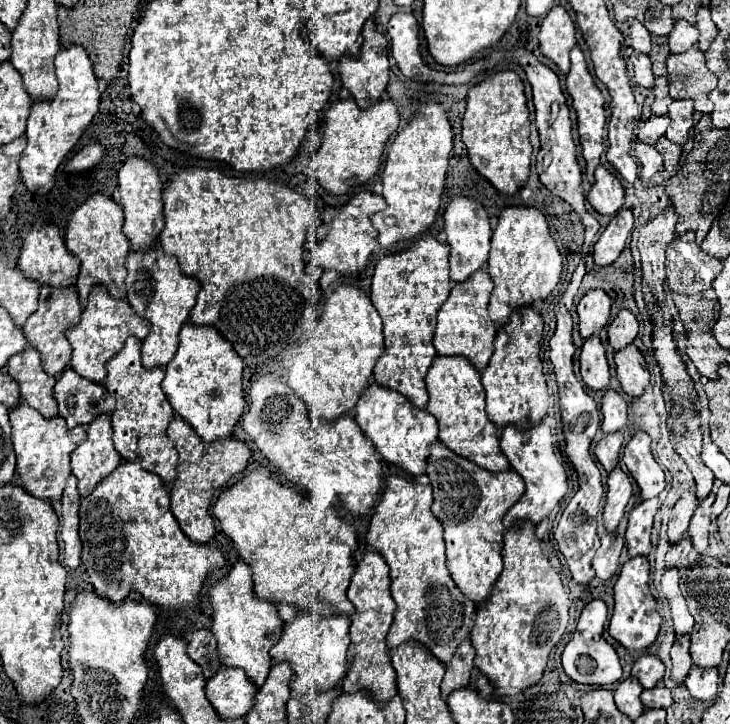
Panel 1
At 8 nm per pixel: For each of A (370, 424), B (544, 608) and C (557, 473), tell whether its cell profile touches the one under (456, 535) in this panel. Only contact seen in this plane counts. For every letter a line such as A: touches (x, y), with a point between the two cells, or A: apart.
A: touches (428, 458)
B: touches (501, 571)
C: touches (519, 497)

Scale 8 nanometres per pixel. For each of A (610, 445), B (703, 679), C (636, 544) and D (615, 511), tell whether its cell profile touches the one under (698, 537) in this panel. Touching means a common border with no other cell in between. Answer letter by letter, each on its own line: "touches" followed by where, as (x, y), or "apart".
A: apart
B: apart
C: apart
D: apart

